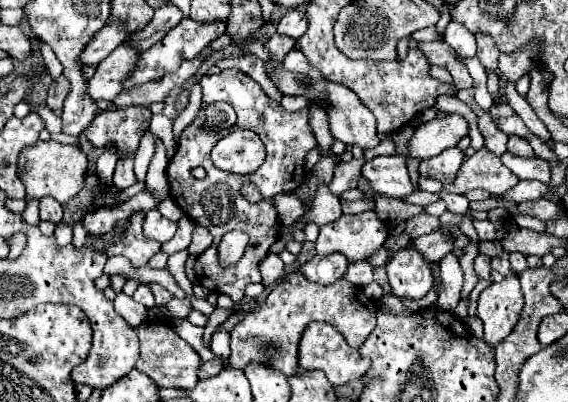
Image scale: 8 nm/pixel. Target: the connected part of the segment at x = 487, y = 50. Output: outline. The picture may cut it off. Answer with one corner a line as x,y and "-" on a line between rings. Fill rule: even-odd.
475,36
475,38
477,38
477,58
481,60
483,68
491,70
501,80
501,74
499,74
499,68
497,68
499,50
495,50
495,42
491,42
491,38
483,38
483,36

